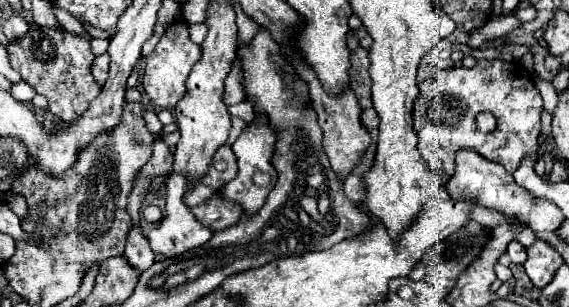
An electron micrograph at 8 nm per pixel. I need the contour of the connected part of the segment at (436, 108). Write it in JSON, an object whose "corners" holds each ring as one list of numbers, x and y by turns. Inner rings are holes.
{"corners":[[481,60,477,62,473,68,465,70,465,68,449,68,449,70,441,70,437,76,431,76,423,82,419,82,419,96,415,100,415,108,413,108,413,128,417,132,419,138,419,152,421,156,429,162,433,172,443,172,447,176,453,174,455,170,455,154,457,150,477,150,479,156,497,162,501,166,505,166,505,170,509,174,513,174,517,170,517,166,521,164,521,160,525,158,539,158,539,120,541,120,541,112,543,112,543,102,541,102,541,94,533,84,531,72,527,72,525,68,521,68,519,64,513,62,505,62,505,60],[479,112,491,112,497,120,497,126,491,134,481,134,475,126,475,116]]}

